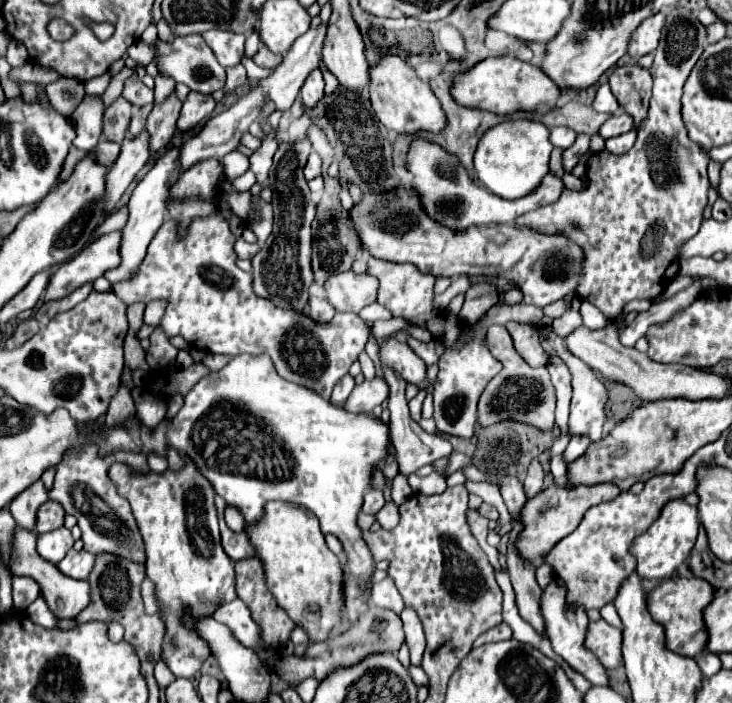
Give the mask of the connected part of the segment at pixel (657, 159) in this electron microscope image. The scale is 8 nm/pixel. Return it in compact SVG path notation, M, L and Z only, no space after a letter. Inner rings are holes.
M680 5L674 7L666 15L662 37L658 49L654 51L654 65L650 67L650 75L654 79L650 111L644 125L638 127L636 145L626 155L612 155L608 151L594 153L590 157L590 169L586 171L586 189L571 191L564 188L558 201L524 213L524 217L516 219L516 225L528 225L542 233L560 231L584 249L584 281L580 281L578 295L580 299L596 305L608 321L614 321L628 301L654 299L656 295L660 295L678 273L678 247L700 229L702 211L708 205L710 181L706 167L710 159L702 151L702 147L690 141L686 135L686 127L680 115L680 97L694 63L700 59L704 47L708 45L706 35L706 27L698 21L692 9ZM566 227L572 231L566 233Z

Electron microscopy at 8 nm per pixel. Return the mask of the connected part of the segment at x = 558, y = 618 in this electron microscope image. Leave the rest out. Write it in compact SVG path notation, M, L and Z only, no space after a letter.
M554 579L546 589L542 597L542 609L544 609L544 621L546 621L546 635L554 647L554 651L578 673L582 673L592 685L606 685L610 687L610 677L604 669L604 665L598 661L598 657L586 647L586 631L588 631L588 617L586 611L578 605L566 603L566 589L560 583L560 579Z

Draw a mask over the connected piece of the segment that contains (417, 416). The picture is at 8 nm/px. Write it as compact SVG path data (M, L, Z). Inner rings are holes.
M426 389L424 391L418 391L418 395L410 401L410 417L420 423L422 419L422 403L424 403L424 397L426 397Z

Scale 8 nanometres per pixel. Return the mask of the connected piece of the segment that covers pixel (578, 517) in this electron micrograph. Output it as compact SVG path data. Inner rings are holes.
M600 483L600 485L550 485L548 489L544 489L542 493L538 493L534 499L530 499L524 505L524 513L522 513L522 521L524 521L524 531L520 535L518 541L518 549L520 553L534 561L536 557L542 557L542 553L548 553L548 549L552 549L552 545L556 545L556 541L564 539L566 535L570 535L582 521L584 513L602 503L602 501L610 501L616 499L620 495L620 489L614 483Z

